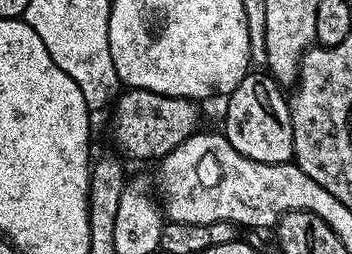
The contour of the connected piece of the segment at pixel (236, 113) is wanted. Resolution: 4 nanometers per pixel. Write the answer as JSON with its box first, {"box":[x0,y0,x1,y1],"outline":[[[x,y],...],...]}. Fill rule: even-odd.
{"box":[225,70,293,164],"outline":[[[250,70],[227,98],[225,128],[227,142],[239,154],[264,164],[287,164],[293,160],[293,127],[289,101],[282,85],[261,70]]]}

